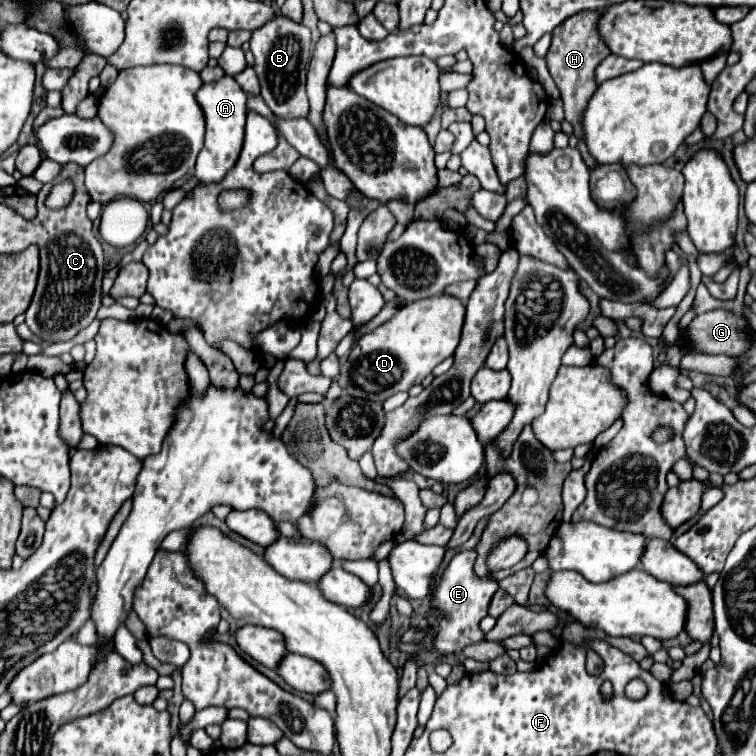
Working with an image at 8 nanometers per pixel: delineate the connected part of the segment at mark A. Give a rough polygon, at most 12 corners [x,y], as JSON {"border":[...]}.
{"border":[[232,76],[200,86],[206,134],[194,174],[220,182],[244,144],[246,92]]}

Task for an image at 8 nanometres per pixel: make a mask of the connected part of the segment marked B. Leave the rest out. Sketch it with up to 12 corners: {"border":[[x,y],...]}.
{"border":[[276,16],[252,32],[262,98],[308,118],[310,30]]}

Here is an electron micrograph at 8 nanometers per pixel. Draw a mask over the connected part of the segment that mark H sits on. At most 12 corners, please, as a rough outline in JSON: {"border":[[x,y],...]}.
{"border":[[580,12],[552,32],[546,54],[566,120],[588,170],[582,114],[594,70],[610,54],[598,12]]}

